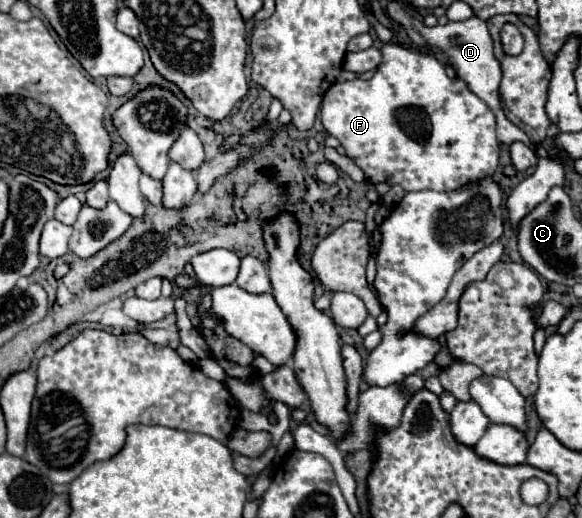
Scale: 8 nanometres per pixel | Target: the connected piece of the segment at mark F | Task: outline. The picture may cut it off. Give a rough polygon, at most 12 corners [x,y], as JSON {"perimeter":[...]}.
{"perimeter":[[382,47],[320,119],[372,185],[492,177],[486,103],[434,55]]}

